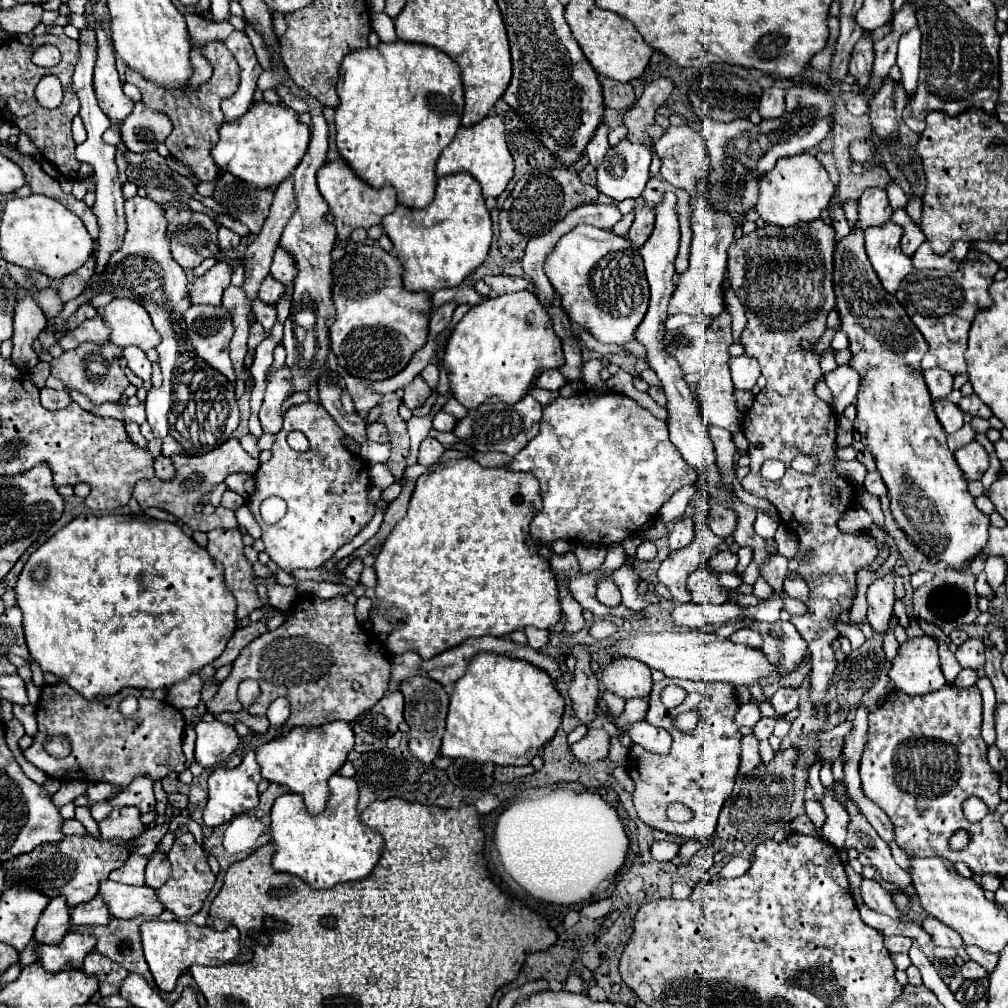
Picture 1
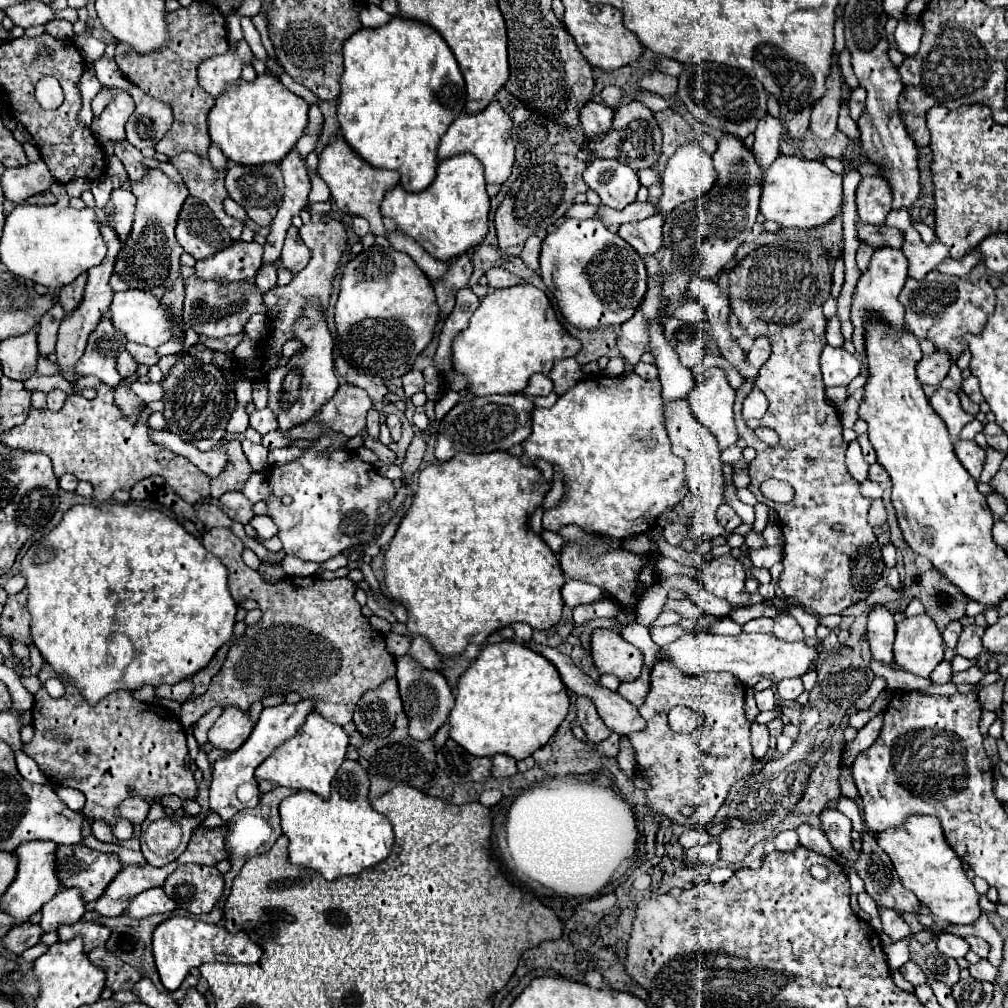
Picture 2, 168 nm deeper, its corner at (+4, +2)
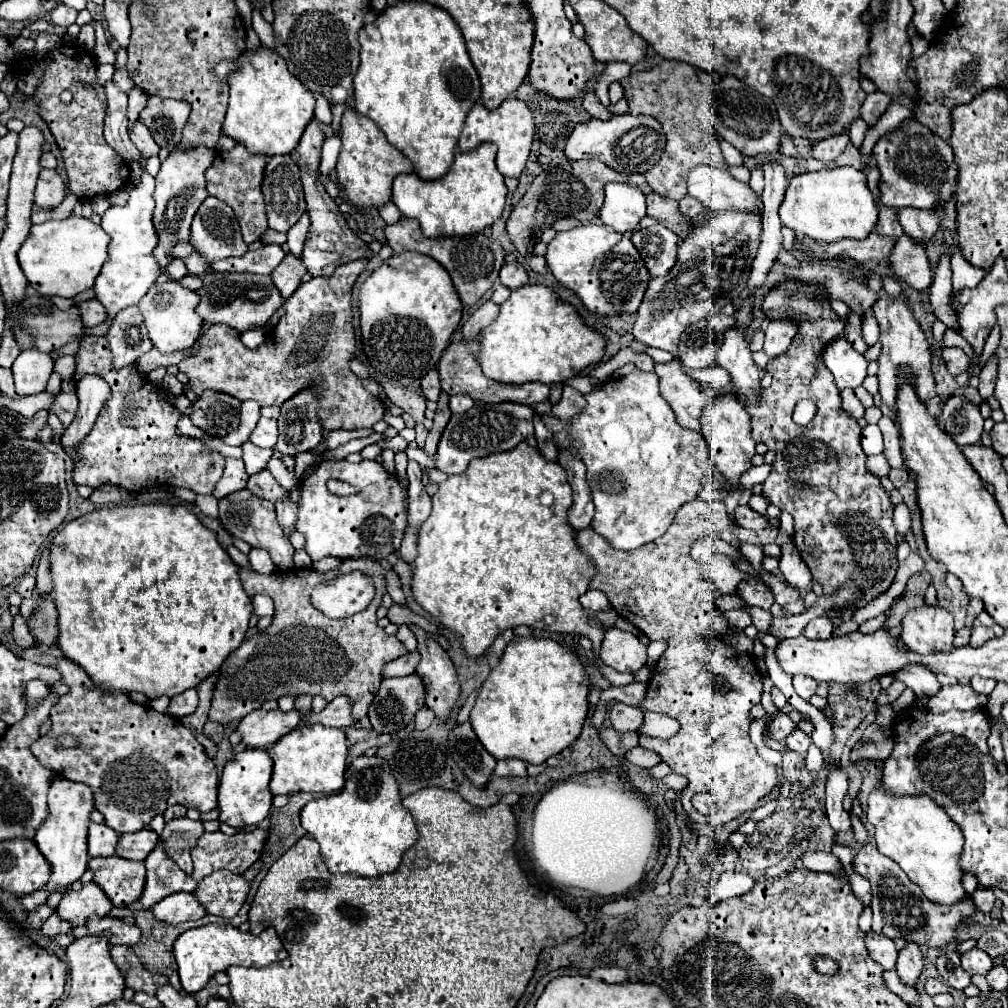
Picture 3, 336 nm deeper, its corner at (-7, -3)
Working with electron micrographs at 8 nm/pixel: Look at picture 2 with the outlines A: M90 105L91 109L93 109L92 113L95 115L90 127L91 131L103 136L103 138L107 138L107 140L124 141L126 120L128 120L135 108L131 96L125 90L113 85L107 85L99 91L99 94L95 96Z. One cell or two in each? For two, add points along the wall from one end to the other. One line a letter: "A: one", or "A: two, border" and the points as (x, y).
A: two, border (105, 87), (110, 94), (110, 99), (102, 111), (95, 116)

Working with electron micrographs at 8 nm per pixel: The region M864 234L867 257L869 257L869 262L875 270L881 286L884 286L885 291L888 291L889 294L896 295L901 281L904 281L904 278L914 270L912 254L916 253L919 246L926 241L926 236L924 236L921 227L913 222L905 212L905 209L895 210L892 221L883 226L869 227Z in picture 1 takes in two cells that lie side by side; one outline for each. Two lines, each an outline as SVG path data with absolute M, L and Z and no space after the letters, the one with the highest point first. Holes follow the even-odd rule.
M905 209L895 210L892 215L892 222L902 229L901 250L906 256L912 257L912 254L916 253L919 246L926 241L926 236L924 236L921 227L913 222Z
M890 221L883 226L869 227L864 234L867 257L881 286L889 294L896 295L901 281L914 270L912 257L901 250L902 229Z

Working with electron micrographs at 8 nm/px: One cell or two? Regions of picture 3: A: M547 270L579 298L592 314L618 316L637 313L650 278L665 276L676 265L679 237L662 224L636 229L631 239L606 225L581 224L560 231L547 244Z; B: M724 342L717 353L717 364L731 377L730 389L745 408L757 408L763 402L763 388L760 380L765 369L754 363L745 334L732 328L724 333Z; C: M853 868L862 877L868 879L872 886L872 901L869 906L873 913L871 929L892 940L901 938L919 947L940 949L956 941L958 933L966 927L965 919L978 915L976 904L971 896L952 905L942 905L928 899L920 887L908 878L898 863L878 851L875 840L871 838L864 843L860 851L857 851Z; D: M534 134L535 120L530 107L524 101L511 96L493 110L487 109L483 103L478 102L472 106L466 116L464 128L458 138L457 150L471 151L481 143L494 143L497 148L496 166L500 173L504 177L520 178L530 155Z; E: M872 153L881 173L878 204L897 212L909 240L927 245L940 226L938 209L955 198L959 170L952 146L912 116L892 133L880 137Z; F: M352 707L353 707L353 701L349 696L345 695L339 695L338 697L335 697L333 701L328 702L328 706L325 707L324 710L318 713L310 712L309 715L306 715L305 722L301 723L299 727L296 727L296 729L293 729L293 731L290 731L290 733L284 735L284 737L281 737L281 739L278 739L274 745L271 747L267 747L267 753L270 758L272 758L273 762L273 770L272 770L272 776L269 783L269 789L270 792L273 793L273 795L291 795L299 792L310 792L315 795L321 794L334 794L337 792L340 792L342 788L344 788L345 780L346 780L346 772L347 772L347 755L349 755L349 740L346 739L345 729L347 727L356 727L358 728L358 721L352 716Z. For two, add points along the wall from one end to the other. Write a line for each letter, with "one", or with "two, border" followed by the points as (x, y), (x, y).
A: two, border (631, 239), (641, 258), (651, 277)
B: one
C: one
D: one
E: two, border (937, 209), (903, 206), (896, 211)
F: two, border (305, 722), (311, 724), (320, 722), (326, 726), (343, 730)

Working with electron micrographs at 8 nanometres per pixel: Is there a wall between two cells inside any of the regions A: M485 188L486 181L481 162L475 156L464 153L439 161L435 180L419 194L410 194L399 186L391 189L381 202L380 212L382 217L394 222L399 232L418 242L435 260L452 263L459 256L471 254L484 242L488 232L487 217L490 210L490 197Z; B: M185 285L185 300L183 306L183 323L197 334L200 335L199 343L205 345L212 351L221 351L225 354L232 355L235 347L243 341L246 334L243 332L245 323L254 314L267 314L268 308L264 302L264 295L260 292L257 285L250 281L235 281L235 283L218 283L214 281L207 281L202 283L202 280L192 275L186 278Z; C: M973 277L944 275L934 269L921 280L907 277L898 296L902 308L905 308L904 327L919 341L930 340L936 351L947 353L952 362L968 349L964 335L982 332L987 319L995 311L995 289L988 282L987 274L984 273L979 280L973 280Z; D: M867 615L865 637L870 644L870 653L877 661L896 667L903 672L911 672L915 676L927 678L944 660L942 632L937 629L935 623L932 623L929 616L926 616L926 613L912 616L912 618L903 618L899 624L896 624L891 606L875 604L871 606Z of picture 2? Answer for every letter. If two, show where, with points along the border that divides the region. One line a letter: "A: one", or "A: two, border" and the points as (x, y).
A: one
B: two, border (242, 332), (228, 334), (220, 338), (200, 336)
C: one
D: two, border (896, 624), (892, 645), (892, 661), (895, 666)

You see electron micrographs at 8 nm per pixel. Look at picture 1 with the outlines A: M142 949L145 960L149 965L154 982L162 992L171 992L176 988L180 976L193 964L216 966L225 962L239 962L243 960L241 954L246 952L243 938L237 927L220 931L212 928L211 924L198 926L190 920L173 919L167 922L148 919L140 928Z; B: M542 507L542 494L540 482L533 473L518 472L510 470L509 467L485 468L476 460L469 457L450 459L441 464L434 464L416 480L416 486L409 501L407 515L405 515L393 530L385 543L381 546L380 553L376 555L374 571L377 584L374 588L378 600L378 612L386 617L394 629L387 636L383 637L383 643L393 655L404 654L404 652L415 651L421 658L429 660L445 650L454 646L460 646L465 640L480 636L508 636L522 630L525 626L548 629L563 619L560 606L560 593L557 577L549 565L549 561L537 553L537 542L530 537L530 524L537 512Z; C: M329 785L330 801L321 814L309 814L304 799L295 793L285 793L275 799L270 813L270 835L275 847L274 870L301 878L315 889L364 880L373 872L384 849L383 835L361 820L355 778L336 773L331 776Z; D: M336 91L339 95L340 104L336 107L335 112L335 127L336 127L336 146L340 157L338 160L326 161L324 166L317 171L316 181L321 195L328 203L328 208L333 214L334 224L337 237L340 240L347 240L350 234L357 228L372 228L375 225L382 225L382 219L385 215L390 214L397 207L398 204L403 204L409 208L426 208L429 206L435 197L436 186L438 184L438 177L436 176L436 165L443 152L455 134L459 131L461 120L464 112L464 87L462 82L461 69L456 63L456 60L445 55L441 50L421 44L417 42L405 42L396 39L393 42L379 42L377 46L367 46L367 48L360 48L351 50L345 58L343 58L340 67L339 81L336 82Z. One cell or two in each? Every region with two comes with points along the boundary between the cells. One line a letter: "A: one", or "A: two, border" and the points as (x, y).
A: one
B: one
C: one
D: two, border (340, 157), (360, 177), (374, 187), (389, 184), (396, 192), (398, 202)

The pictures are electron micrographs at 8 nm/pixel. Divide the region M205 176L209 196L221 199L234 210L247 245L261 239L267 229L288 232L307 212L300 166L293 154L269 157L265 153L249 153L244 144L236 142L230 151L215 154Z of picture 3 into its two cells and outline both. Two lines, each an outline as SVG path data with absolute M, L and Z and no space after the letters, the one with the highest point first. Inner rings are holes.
M236 142L230 151L216 153L212 166L208 168L206 176L206 190L209 196L217 197L226 202L238 221L244 242L250 245L258 241L269 229L267 219L267 206L262 193L264 173L268 164L269 156L265 153L249 153L242 143Z
M293 154L269 157L262 184L262 193L267 206L269 229L278 232L288 232L304 212L307 212L300 166Z

